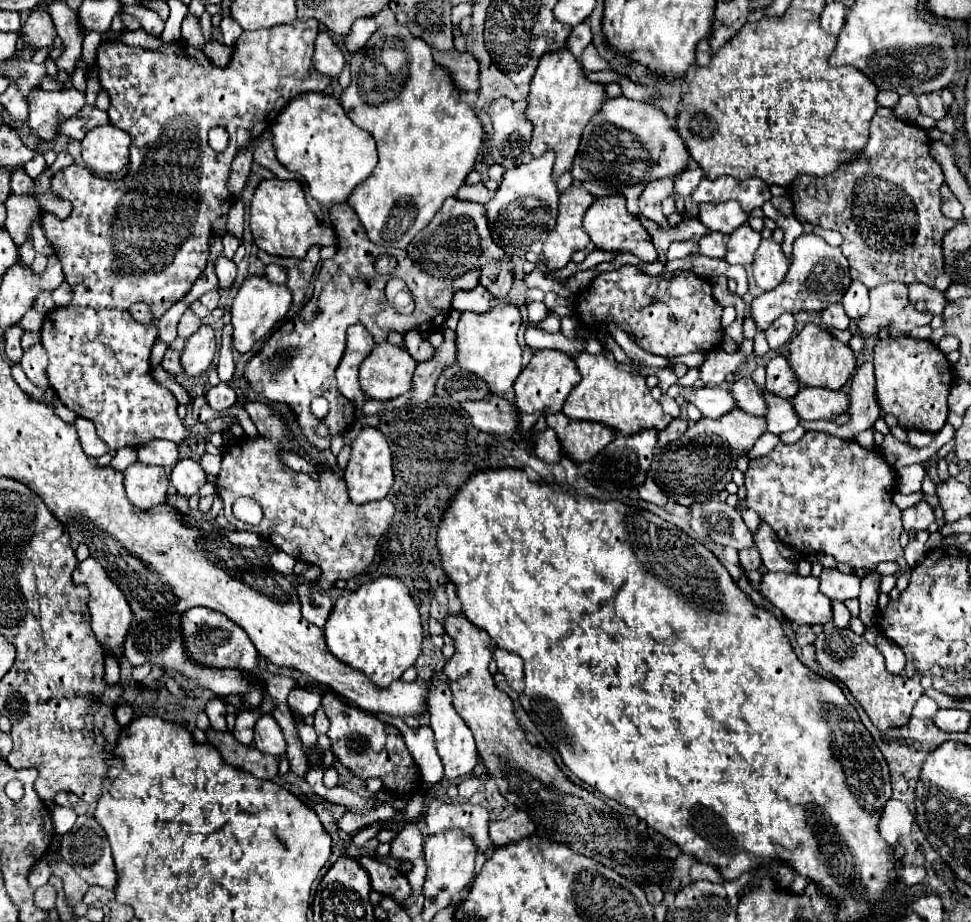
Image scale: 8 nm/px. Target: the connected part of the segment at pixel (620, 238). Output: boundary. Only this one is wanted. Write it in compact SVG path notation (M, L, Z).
M610 195L610 197L596 199L584 215L584 231L590 235L590 241L602 251L616 251L616 253L628 251L628 253L636 255L642 263L658 261L656 249L652 245L648 231L642 227L638 217L634 217L626 211L626 203L624 203L622 195Z

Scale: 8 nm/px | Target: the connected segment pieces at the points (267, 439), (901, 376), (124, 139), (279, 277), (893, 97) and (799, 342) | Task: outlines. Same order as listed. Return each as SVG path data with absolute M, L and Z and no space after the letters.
M246 403L246 411L262 439L238 439L224 449L222 469L216 479L216 491L224 501L224 515L232 515L232 503L238 497L256 499L264 509L264 519L254 531L268 537L268 543L290 557L318 565L322 569L322 579L318 581L322 591L330 589L336 579L360 575L374 561L376 545L394 517L392 503L388 499L364 505L352 503L346 483L322 465L318 465L318 481L292 471L278 459L278 447L292 449L286 439L284 419L262 403Z
M910 337L878 341L874 347L874 375L880 409L884 413L892 413L902 429L938 433L944 427L948 415L946 401L952 385L952 367L936 345Z
M114 125L94 127L82 139L82 159L96 173L118 173L128 163L130 141L132 137Z
M266 265L266 271L264 271L264 277L270 281L270 283L286 283L286 271L280 267L280 265Z
M880 91L880 93L876 95L876 103L878 103L880 107L892 107L892 105L898 103L898 95L896 95L894 91Z
M806 325L790 341L788 349L790 349L788 363L796 373L800 385L804 387L826 387L826 389L838 391L848 383L848 379L852 377L852 371L856 369L856 357L852 349L846 343L840 343L834 335L830 335L826 329L818 325Z

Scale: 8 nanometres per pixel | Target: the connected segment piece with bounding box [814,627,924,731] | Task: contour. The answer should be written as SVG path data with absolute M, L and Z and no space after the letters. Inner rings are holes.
M824 627L824 631L814 641L814 649L818 665L826 673L840 679L852 691L852 695L864 707L870 721L880 731L886 731L890 727L902 727L912 717L912 709L924 693L920 685L920 675L904 677L888 673L882 653L874 645L866 643L862 635L856 635L850 629Z

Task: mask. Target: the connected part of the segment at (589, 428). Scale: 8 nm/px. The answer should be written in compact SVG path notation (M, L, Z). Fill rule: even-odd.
M564 413L546 415L546 425L556 431L562 453L572 463L590 461L598 451L602 451L614 439L612 431L600 427L600 423L584 423L568 419Z

